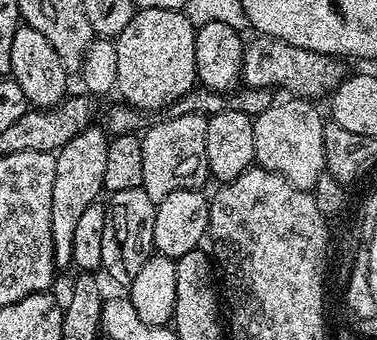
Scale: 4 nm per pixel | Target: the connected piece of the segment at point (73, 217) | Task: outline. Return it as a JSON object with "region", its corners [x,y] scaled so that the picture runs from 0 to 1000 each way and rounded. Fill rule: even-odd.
{"region":[[[236,371],[210,388],[175,429],[146,450],[143,571],[133,594],[133,688],[143,700],[143,759],[151,791],[191,776],[196,676],[228,606],[257,597],[276,565],[281,524],[281,441],[292,409],[273,374]]]}

